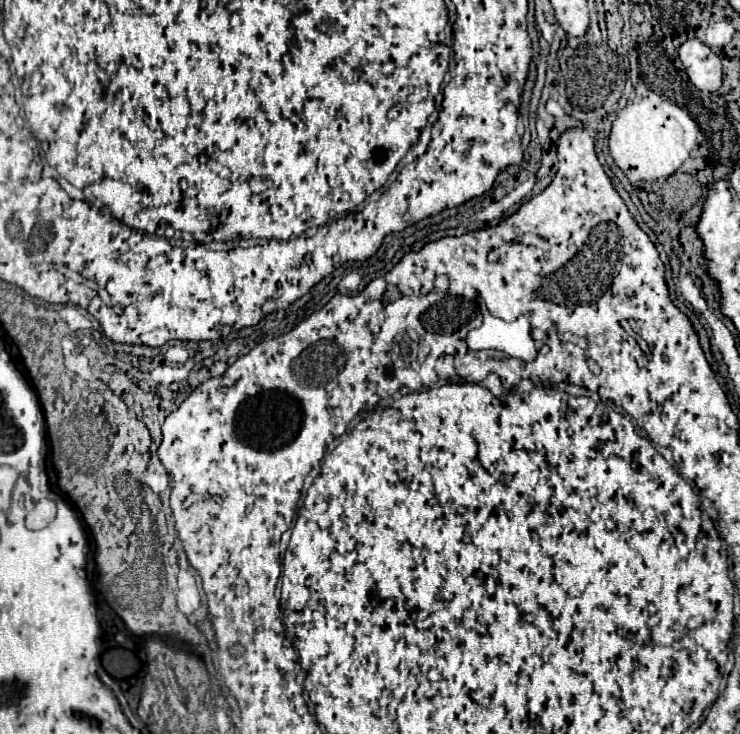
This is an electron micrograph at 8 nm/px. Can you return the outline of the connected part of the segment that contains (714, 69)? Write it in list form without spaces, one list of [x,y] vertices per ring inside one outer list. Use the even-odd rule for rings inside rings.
[[[689,38],[679,48],[679,58],[697,90],[715,92],[721,86],[721,56],[697,38]]]

